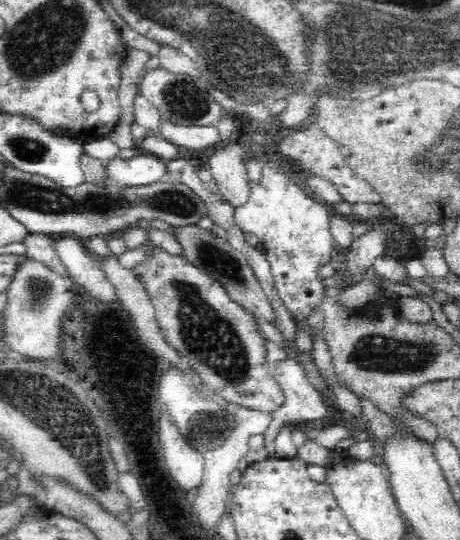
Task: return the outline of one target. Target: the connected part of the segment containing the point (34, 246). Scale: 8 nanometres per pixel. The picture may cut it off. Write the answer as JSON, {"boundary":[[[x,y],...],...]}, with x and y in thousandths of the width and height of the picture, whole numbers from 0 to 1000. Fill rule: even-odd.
{"boundary":[[[67,431],[52,443],[59,470],[67,480],[74,480],[78,487],[87,487],[87,491],[96,491],[104,502],[150,520],[154,517],[152,504],[130,483],[115,448],[111,439],[96,433]]]}

